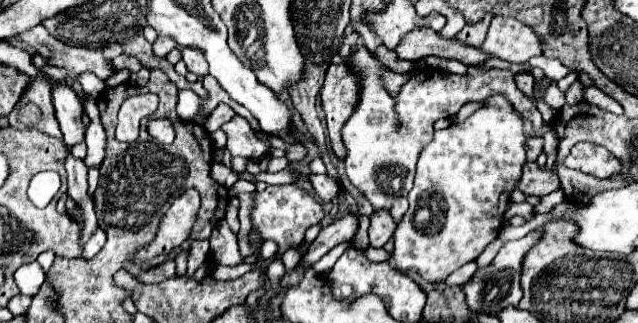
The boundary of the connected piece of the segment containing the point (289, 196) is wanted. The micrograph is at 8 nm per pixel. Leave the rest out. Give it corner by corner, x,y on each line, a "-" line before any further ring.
275,185
275,187
267,187
263,193
257,193
255,195
255,205
253,205
253,213
251,213
251,221
253,221
253,227
257,227
257,231
261,233
263,239
271,239
279,245
279,251
275,255
275,259
267,265
267,275
271,282
271,289
269,293
266,293
259,299
261,307
267,307
267,301
269,297
279,291
279,283
283,273
287,271
281,257
287,249
291,247
297,247
303,243
303,237
305,237
305,231
317,223
321,223
321,219
325,217
325,211
321,207
321,203
317,203
311,195
307,195
303,189
299,189
297,185

